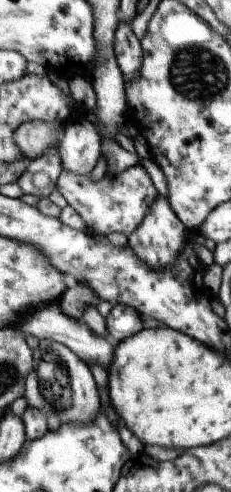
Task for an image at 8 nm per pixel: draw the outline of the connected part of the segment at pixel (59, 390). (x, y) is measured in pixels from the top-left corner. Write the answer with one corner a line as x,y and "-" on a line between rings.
50,339
39,340
38,347
33,351
34,367
26,377
24,389
24,398
28,407
40,408
42,413
47,413
48,415
56,413
62,425
78,425
80,427
80,425
92,423
100,415
101,405
98,385
96,385
88,365
65,345
50,341

